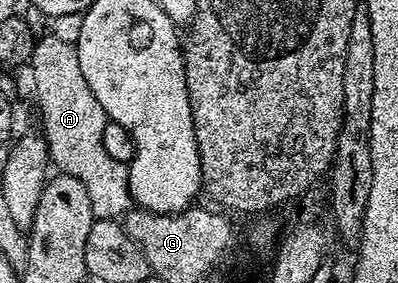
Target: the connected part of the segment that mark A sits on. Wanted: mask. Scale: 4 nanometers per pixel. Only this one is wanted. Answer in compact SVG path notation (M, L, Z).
M52 32L41 37L34 41L31 67L49 161L60 173L83 180L83 188L87 188L87 196L91 196L94 219L124 219L134 205L129 194L129 167L124 162L111 160L107 148L103 148L103 128L107 121L103 104L95 100L95 92L91 92L87 80L83 80L76 45L59 40Z

